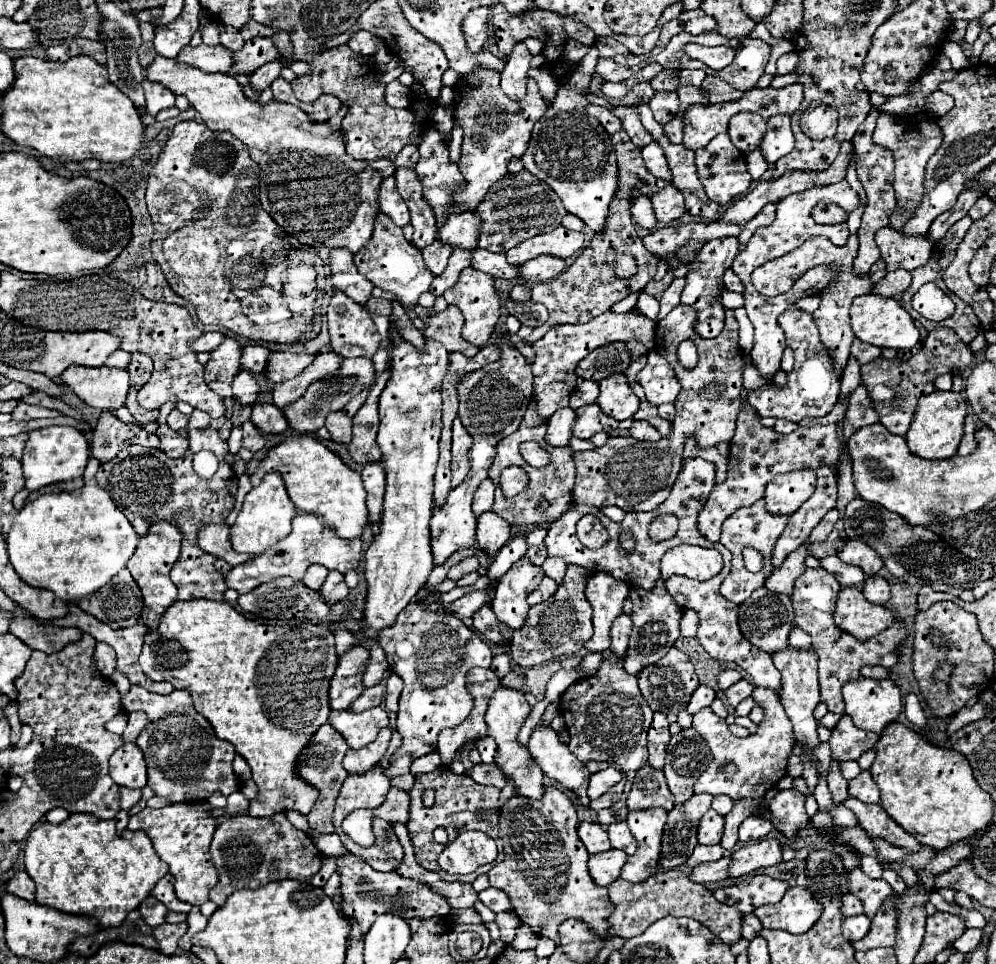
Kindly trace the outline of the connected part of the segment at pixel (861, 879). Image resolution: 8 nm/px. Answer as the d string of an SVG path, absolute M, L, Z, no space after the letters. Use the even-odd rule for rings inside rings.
M861 868L849 872L849 892L863 902L863 912L870 919L883 906L883 901L893 894L891 886L885 880L873 880L863 874Z

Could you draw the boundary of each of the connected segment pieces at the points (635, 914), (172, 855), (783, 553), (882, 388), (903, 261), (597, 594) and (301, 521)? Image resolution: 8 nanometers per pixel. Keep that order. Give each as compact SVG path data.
M681 870L659 872L639 884L631 884L623 878L617 878L609 886L609 896L615 904L613 918L609 918L609 922L611 922L609 934L625 938L625 940L643 934L643 930L647 926L651 926L653 922L657 922L665 916L695 918L701 924L705 924L725 944L735 944L741 938L741 912L733 910L733 906L725 906L725 904L717 902L715 896L705 886L689 882L689 876L683 874Z
M173 804L159 810L145 808L143 812L131 816L129 830L145 830L151 838L155 850L159 852L161 860L167 860L171 874L175 876L175 894L179 900L191 902L191 904L203 904L209 898L213 874L217 874L209 844L215 832L215 820L209 816L203 804Z
M821 466L821 470L817 470L817 488L813 496L793 516L789 516L787 528L775 544L771 560L773 570L777 570L783 564L783 560L809 538L811 530L821 522L821 518L831 508L835 508L835 500L837 500L837 478L833 470L825 470Z
M935 328L933 332L929 332L927 342L923 344L921 352L915 354L911 360L903 362L901 358L895 360L887 360L887 358L877 358L871 364L861 366L861 380L873 400L875 410L881 416L881 424L897 436L905 436L909 430L909 424L913 420L913 412L915 406L919 402L919 396L931 394L933 388L933 380L939 374L945 372L955 372L955 370L963 370L969 368L973 362L973 354L971 350L957 338L957 334L953 334L953 330L949 328Z
M881 228L877 232L877 246L881 250L881 256L887 264L887 270L915 270L925 266L925 262L931 256L931 242L929 238L905 238L901 232L893 228Z
M595 572L587 586L585 598L593 608L593 636L585 642L585 648L591 652L603 652L611 646L611 624L621 614L623 602L629 594L629 586L609 572Z
M297 510L295 518L293 518L293 532L287 538L283 538L281 542L273 544L263 554L257 554L249 562L231 568L231 572L225 576L225 582L229 588L235 588L239 594L245 594L265 582L281 578L281 576L291 576L295 580L303 580L303 574L311 564L321 564L327 570L337 570L341 574L347 574L349 570L359 568L361 558L363 558L363 540L361 538L343 540L337 536L335 528L329 526L321 516L305 512L305 510Z

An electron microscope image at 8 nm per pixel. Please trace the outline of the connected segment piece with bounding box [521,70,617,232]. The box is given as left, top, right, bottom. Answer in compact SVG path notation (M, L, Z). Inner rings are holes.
M573 70L567 76L567 80L559 84L553 104L541 116L541 120L533 126L529 148L521 160L525 164L525 170L529 170L531 174L535 174L539 180L547 182L555 190L555 194L561 198L569 214L579 216L593 232L601 232L605 226L605 218L609 214L609 202L617 190L617 162L615 162L611 138L605 132L605 128L593 116L585 114L585 106L589 102L581 94L581 90L589 86L589 82L591 82L591 74L587 70Z

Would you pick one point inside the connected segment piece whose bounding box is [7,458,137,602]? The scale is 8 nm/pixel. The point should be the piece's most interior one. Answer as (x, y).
(72, 543)

